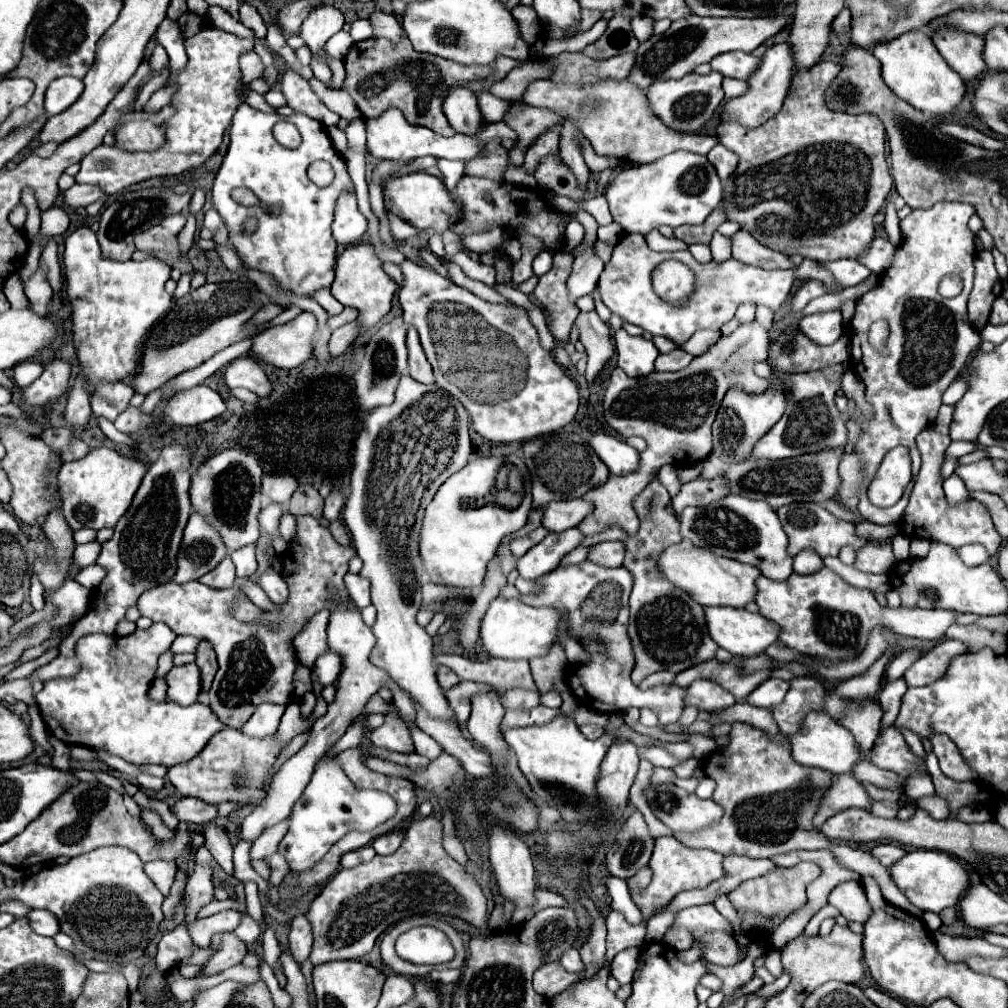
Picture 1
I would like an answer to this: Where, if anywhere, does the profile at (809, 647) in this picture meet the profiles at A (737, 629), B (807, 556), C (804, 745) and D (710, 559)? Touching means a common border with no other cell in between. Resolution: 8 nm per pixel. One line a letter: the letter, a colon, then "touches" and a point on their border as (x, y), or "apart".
A: touches (772, 621)
B: touches (809, 573)
C: apart
D: touches (755, 587)

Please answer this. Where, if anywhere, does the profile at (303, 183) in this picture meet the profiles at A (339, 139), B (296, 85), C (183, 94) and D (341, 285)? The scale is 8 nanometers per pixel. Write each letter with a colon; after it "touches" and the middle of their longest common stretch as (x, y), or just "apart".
A: touches (332, 142)
B: touches (313, 118)
C: touches (232, 117)
D: touches (334, 268)

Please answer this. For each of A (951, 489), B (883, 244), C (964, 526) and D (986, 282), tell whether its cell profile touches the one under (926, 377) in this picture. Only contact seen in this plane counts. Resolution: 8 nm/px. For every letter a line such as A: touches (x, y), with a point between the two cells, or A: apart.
A: apart
B: touches (890, 262)
C: touches (916, 474)
D: touches (969, 293)

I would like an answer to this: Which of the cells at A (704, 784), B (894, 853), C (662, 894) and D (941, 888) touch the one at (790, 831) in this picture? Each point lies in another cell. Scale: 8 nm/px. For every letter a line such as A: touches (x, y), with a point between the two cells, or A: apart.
A: touches (714, 783)
B: touches (878, 860)
C: touches (695, 847)
D: touches (903, 893)

